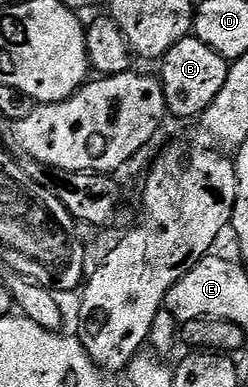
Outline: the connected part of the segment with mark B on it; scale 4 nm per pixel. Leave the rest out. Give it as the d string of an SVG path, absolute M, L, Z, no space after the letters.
M194 34L184 36L159 61L158 79L164 88L166 106L171 115L176 115L180 120L188 120L191 116L199 117L222 94L222 86L226 86L229 61L222 58L206 42L202 42Z

